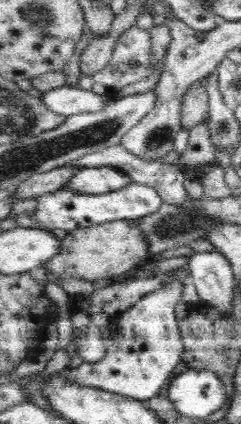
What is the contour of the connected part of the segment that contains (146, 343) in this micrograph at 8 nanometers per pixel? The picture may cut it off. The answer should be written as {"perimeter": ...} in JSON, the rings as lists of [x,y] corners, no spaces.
{"perimeter":[[[175,270],[168,274],[170,279],[162,287],[156,287],[134,303],[132,308],[115,315],[113,321],[117,325],[118,335],[110,339],[110,353],[106,353],[100,361],[82,361],[73,369],[65,368],[61,375],[68,381],[88,384],[136,400],[147,401],[156,397],[174,377],[174,369],[180,363],[180,355],[184,351],[175,307],[181,300],[185,283],[184,279],[175,275]]]}

